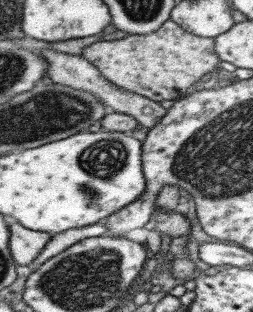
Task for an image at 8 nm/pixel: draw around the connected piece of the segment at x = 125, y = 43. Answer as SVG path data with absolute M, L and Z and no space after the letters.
M168 18L155 32L129 34L121 39L111 41L101 39L83 48L80 56L95 66L95 69L108 82L159 103L160 100L174 101L179 99L188 92L193 83L200 80L201 76L217 70L215 66L219 65L221 60L214 53L214 43L214 38L203 38L189 34Z

